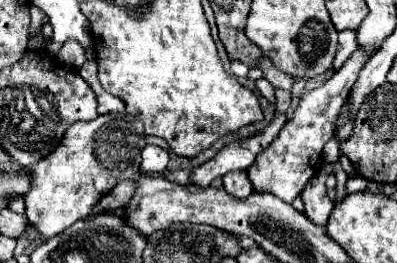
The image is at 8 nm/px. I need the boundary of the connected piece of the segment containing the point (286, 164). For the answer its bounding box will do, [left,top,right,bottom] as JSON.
[248,49,368,203]

